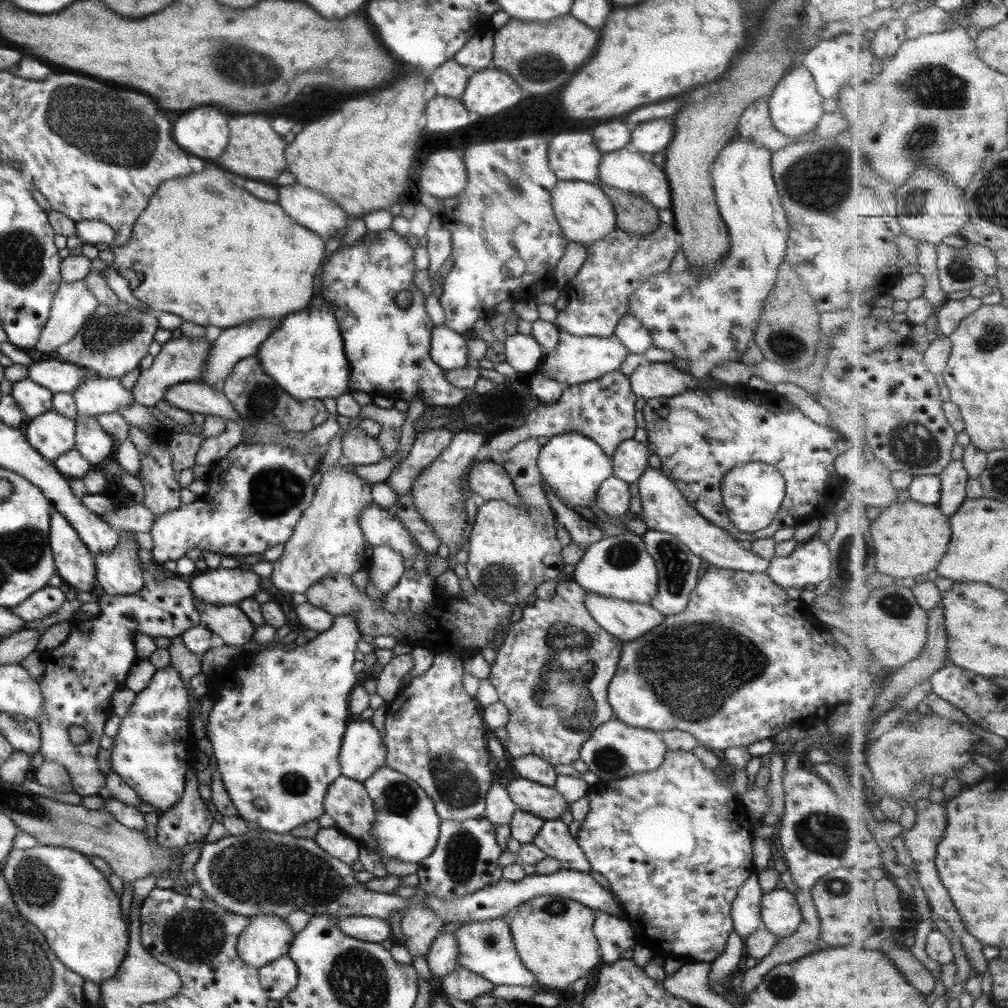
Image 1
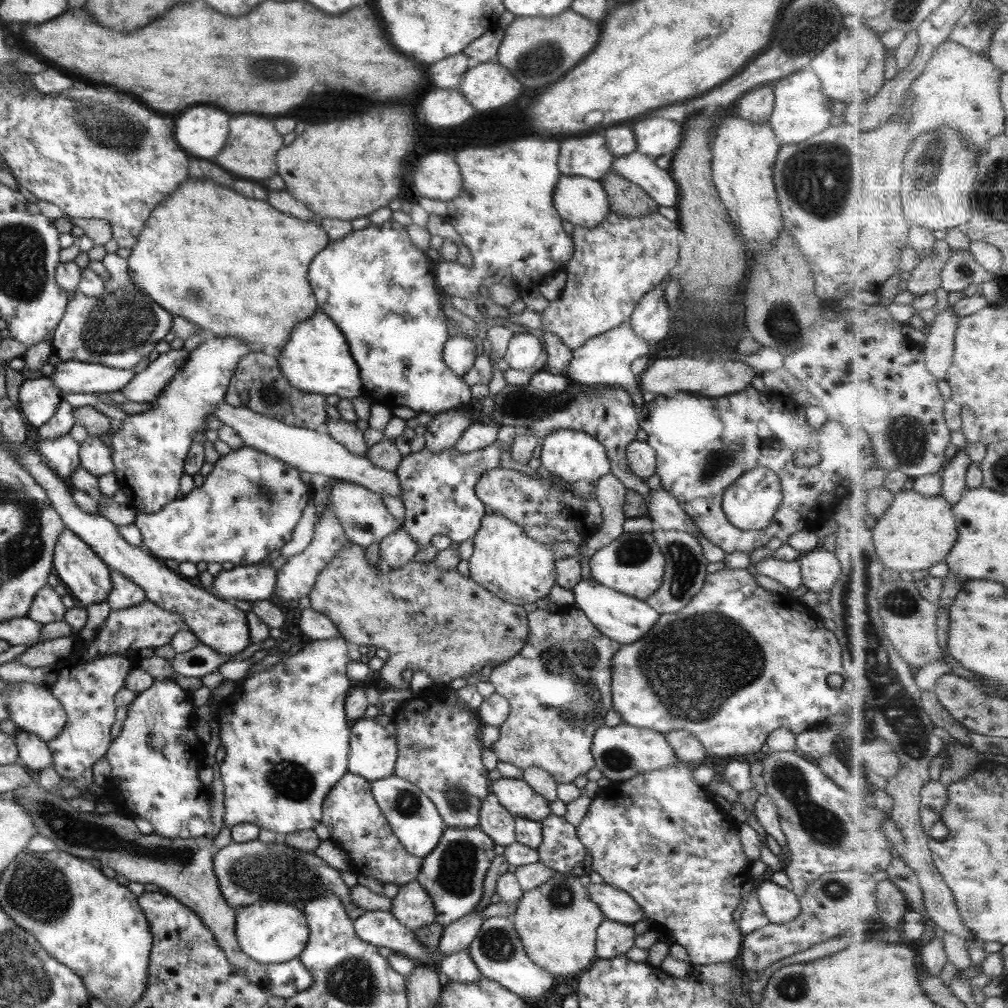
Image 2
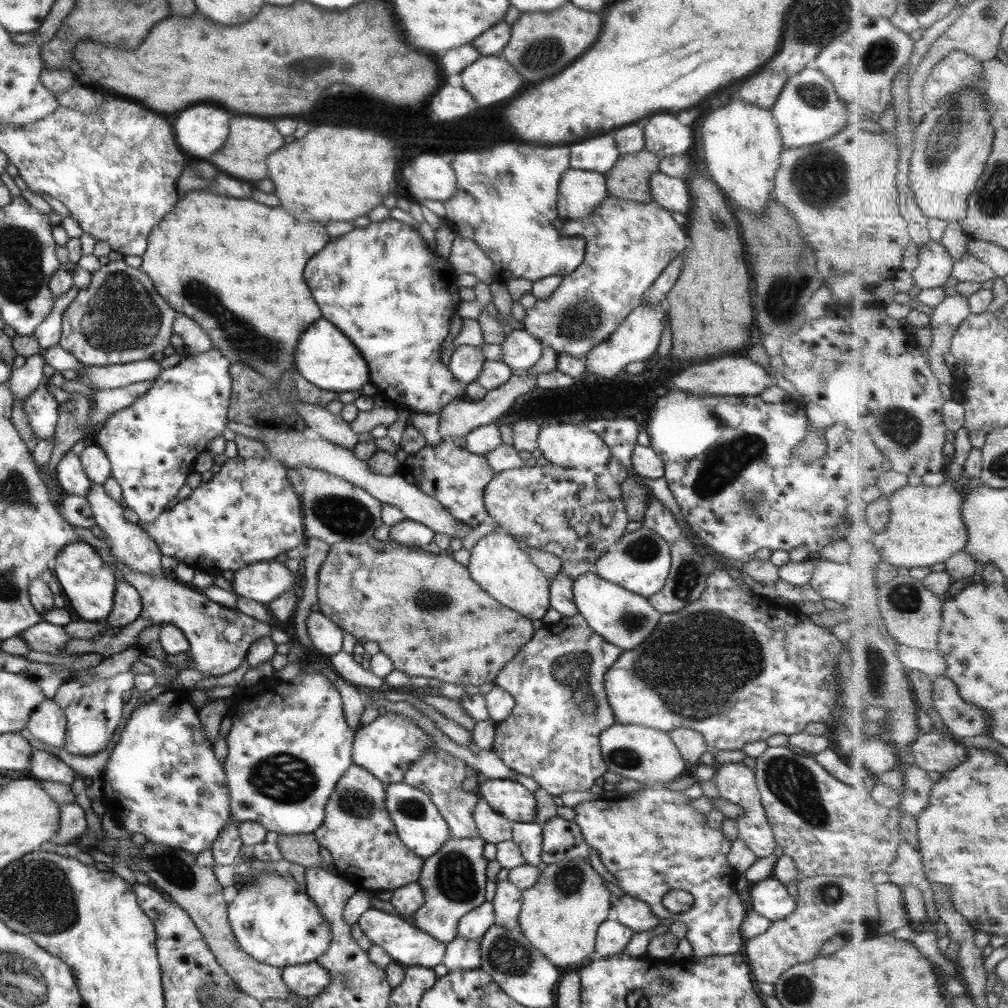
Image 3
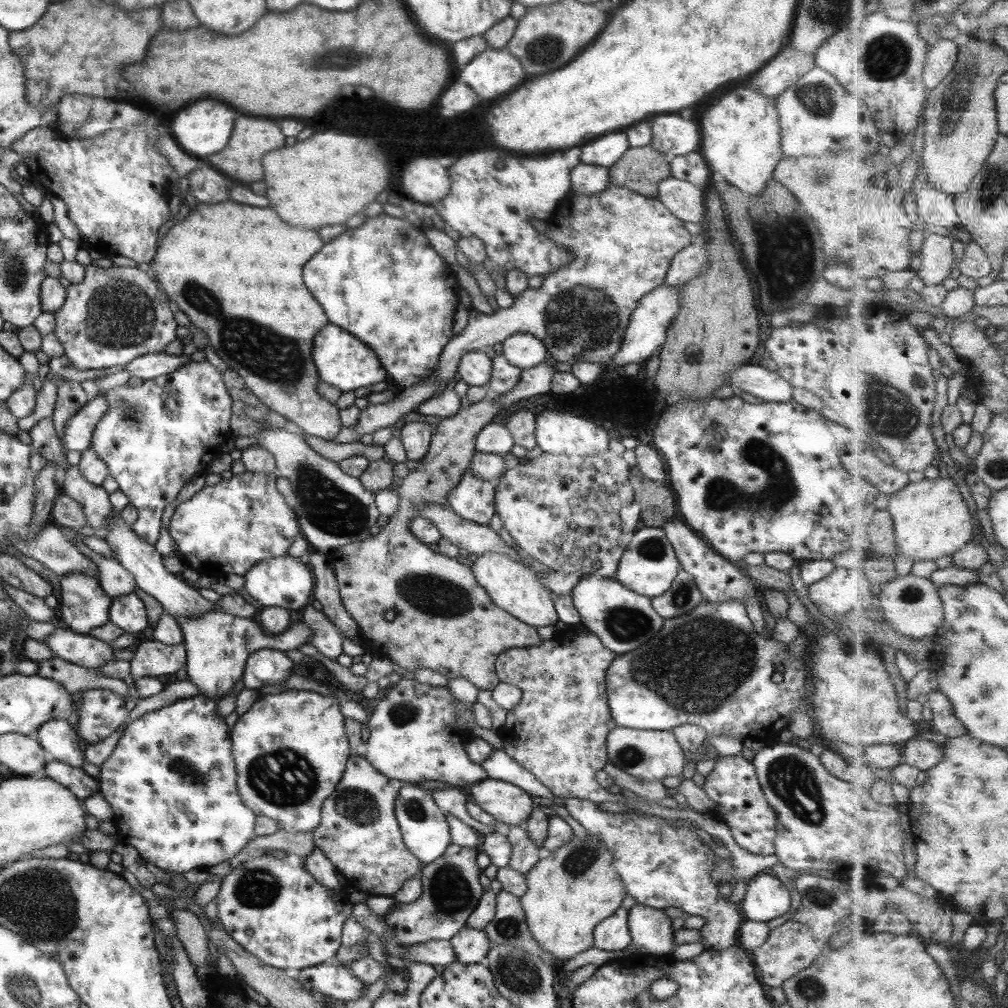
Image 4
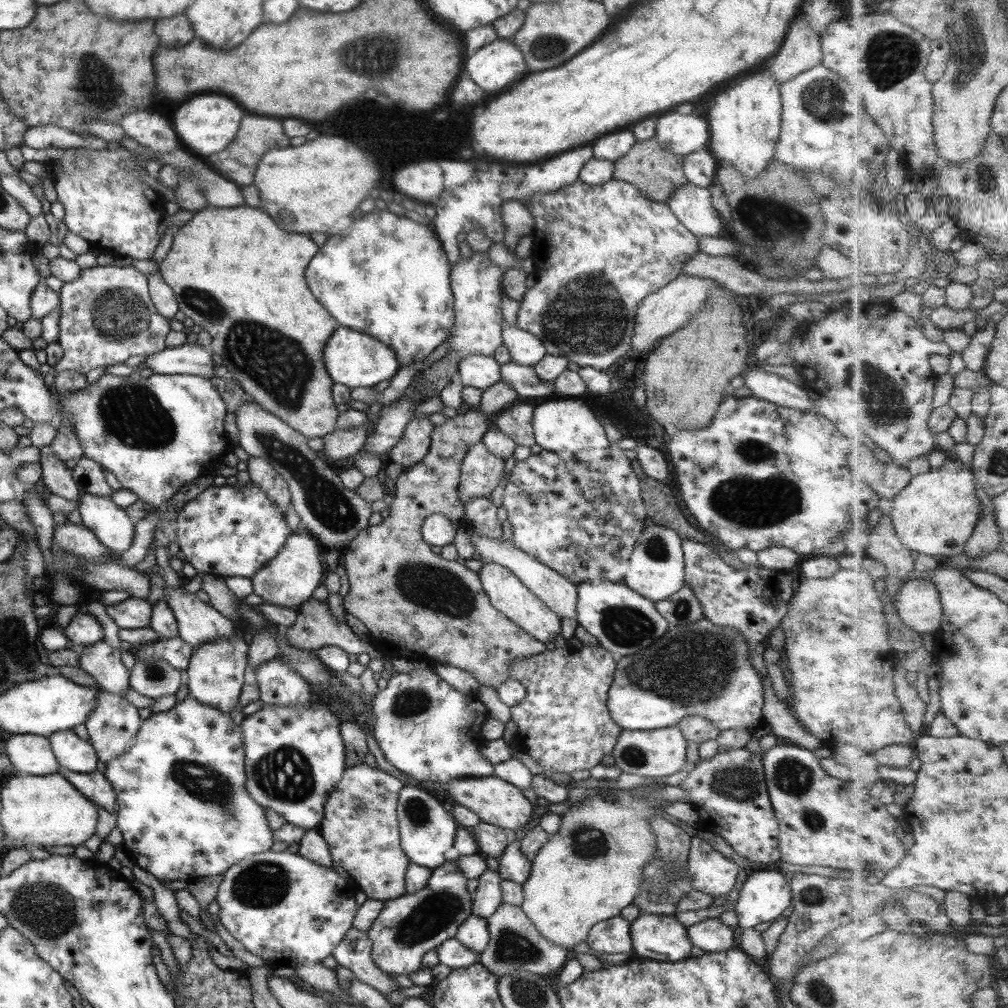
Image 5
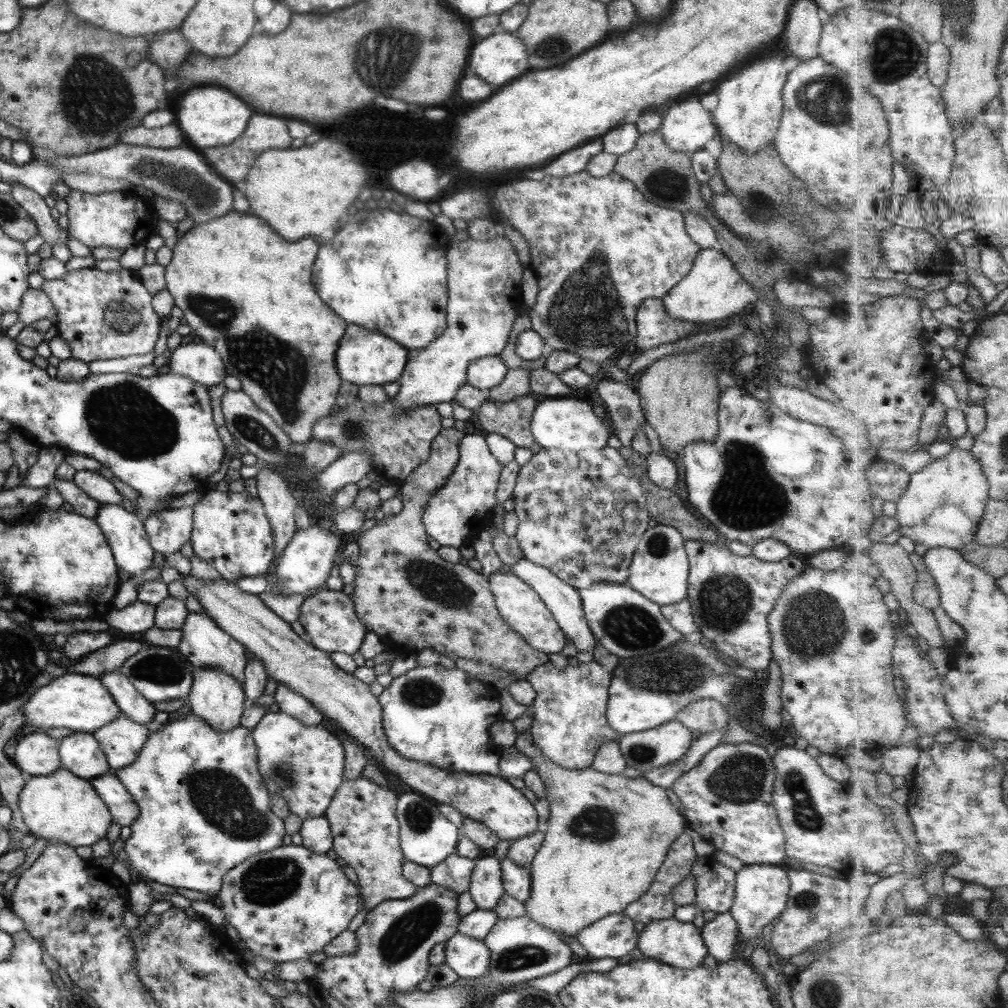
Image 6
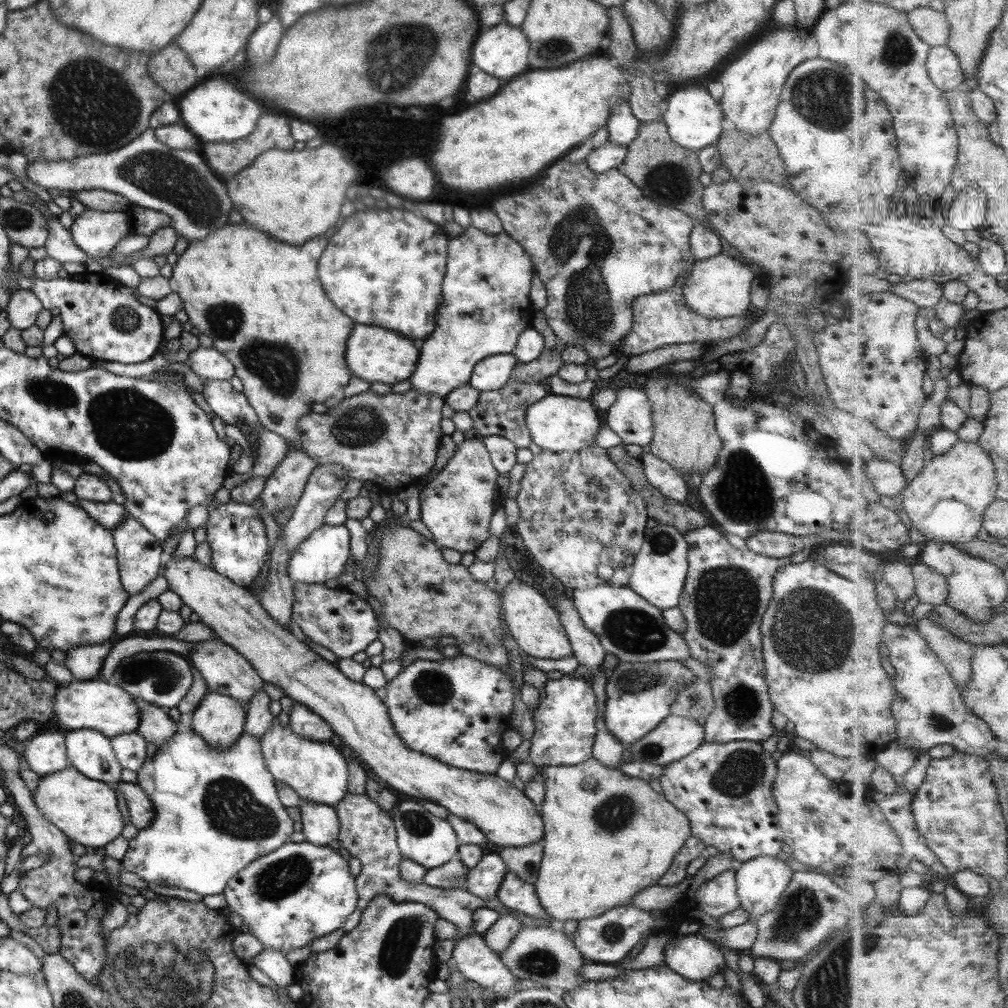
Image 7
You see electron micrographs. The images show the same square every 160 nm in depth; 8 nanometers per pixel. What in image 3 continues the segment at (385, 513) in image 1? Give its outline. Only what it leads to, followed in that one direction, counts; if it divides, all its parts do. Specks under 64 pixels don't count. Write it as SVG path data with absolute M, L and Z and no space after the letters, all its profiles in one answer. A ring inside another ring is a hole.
M304 464L294 466L292 469L301 475L304 488L299 498L305 538L312 536L323 540L328 545L339 541L365 543L367 538L373 536L375 529L381 526L379 517L381 503L364 490L338 476L327 474L316 468L307 468Z

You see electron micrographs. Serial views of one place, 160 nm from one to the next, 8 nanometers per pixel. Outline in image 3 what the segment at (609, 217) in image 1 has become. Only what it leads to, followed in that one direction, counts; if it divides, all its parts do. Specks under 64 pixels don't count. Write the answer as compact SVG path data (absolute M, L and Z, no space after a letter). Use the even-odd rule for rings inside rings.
M569 168L559 180L556 200L558 217L564 220L585 218L607 196L603 175Z

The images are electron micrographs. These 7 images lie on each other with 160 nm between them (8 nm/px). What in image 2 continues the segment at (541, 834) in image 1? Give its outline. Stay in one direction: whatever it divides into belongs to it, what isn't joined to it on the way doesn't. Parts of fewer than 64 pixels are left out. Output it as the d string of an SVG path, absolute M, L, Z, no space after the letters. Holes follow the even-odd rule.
M553 814L547 815L540 821L542 839L538 842L535 852L539 855L539 862L553 871L575 876L587 876L592 869L591 857L588 850L577 840L576 830L573 825L565 821L563 817Z

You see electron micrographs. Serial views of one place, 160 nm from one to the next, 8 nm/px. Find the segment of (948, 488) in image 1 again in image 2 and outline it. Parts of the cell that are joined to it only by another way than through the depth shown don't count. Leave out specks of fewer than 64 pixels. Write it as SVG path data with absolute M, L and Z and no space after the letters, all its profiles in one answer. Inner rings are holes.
M963 448L943 468L942 496L953 506L961 500L963 493L968 489L966 476L971 463L972 460L969 459L967 448Z

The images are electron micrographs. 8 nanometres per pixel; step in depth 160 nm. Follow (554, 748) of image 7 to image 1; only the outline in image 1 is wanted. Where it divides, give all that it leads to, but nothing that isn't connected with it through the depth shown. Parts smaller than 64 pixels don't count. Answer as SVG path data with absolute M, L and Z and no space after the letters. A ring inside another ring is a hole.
M557 580L554 588L554 594L549 599L532 598L530 603L522 609L522 615L519 620L511 623L506 630L506 633L499 638L501 646L495 652L493 664L491 664L488 680L491 686L495 688L498 701L501 702L509 713L509 719L504 729L507 732L507 742L502 744L509 752L511 758L519 758L524 754L534 754L540 756L545 762L551 766L556 764L568 764L572 760L578 759L578 752L581 744L591 736L591 731L596 730L597 727L613 718L611 706L606 699L606 690L609 680L613 678L615 670L617 670L617 662L621 655L621 641L608 632L605 632L596 622L594 618L588 613L584 605L584 598L586 592L573 580Z

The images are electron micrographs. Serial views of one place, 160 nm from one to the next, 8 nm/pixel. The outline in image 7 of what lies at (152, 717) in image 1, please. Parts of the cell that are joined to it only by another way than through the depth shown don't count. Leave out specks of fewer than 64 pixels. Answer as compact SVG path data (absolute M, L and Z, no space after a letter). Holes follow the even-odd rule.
M193 730L175 731L151 758L135 771L136 786L151 801L154 816L150 823L128 840L121 870L136 874L149 884L185 888L202 897L219 894L232 874L248 862L269 854L287 842L292 820L277 797L276 782L267 772L260 753L260 742L249 733L241 733L231 746L214 749Z

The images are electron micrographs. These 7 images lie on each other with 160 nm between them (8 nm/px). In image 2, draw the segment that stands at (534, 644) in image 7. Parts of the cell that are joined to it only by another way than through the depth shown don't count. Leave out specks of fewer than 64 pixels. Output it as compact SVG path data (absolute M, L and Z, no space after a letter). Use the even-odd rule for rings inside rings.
M484 514L471 538L472 554L468 558L469 578L512 605L531 604L545 597L554 585L555 565L552 551L529 538L523 529L502 514Z

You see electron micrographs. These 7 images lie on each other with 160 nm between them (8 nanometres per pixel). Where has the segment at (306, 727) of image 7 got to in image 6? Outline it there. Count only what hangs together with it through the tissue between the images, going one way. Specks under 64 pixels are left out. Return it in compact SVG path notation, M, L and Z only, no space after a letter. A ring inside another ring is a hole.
M279 682L276 683L277 688L272 697L280 712L299 720L303 726L321 725L322 715L315 709L315 706L312 706L301 694L293 692L291 688L287 688Z

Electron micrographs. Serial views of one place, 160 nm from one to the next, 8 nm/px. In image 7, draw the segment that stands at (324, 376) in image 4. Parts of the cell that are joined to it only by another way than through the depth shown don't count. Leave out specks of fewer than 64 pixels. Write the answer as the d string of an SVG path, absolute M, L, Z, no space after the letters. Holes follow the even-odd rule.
M355 323L355 326L351 328L347 342L345 342L347 368L351 370L352 376L368 383L382 382L392 385L395 382L407 380L414 369L418 354L418 343L379 326Z

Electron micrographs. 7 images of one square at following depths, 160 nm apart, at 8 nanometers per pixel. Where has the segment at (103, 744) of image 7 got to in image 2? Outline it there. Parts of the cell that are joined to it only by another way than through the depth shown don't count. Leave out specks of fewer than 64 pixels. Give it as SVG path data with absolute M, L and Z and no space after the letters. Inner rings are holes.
M7 683L7 719L17 729L50 741L66 726L66 715L46 688L37 684Z

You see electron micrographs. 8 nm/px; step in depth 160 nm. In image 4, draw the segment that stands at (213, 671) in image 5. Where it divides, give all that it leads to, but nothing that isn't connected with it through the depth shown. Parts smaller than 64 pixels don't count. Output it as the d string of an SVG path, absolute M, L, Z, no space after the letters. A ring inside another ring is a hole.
M215 606L211 610L203 611L198 615L179 615L176 618L182 632L182 644L185 648L186 662L185 671L188 681L199 690L199 695L207 698L216 699L217 697L225 697L227 692L233 688L234 684L241 679L243 668L247 656L255 650L273 649L280 652L289 652L289 650L298 650L298 647L309 643L305 640L310 639L310 630L302 621L295 621L293 625L288 626L283 632L276 635L267 634L258 624L249 618L238 617L229 614L227 611L218 609Z

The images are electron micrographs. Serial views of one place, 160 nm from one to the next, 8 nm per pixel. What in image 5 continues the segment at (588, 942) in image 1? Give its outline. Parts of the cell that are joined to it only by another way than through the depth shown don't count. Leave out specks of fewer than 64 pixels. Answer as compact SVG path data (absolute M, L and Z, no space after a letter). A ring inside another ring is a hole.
M655 785L653 790L632 794L627 790L627 800L623 804L613 804L613 800L605 799L605 792L592 798L584 797L584 801L576 802L573 810L570 808L560 815L559 830L547 839L531 859L531 868L528 877L522 884L523 900L520 909L533 924L535 930L549 942L569 949L579 942L584 942L589 930L597 922L607 920L612 916L620 916L622 908L634 903L640 892L639 881L642 866L655 857L657 850L654 834L651 832L648 820L655 815L656 808L661 809L671 802L689 802L686 795L678 786Z

